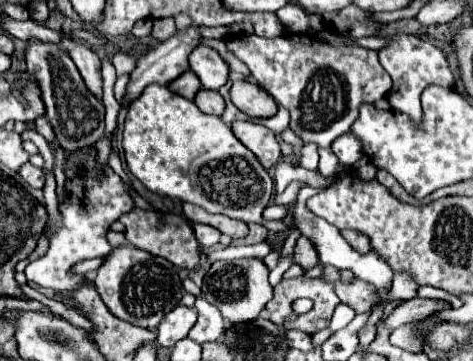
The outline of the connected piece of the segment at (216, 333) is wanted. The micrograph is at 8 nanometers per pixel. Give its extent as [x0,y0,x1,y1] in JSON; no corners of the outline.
[190,296,228,344]

